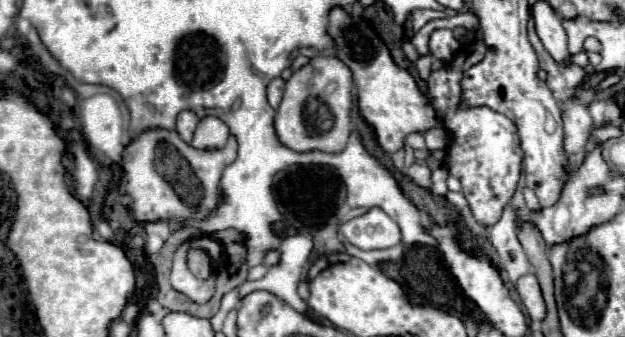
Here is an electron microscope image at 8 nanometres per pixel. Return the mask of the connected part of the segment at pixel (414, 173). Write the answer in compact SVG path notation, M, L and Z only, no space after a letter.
M412 164L408 170L406 170L406 176L418 184L418 186L430 186L430 168L424 166L424 164Z

